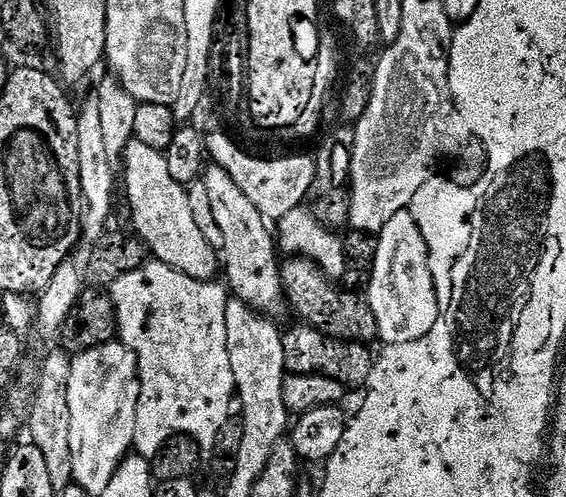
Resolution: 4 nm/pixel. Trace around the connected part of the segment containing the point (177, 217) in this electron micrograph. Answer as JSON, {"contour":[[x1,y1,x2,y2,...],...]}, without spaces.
{"contour":[[135,140,129,141,123,151,124,178,122,174,122,190,128,193,128,206,132,209,132,222,136,225,135,233,141,242,148,247,151,257,155,261,166,264,178,272,203,282,215,279,218,274,218,252,206,240,204,226,196,219,192,211,192,202,188,199,189,191,174,180,168,167,168,158,154,148,146,148,146,144]]}

